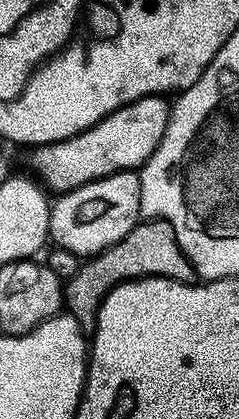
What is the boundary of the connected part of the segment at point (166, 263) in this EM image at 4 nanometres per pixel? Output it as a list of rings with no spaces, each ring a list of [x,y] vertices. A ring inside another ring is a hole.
[[[145,220],[136,225],[134,231],[130,231],[126,239],[122,239],[122,243],[110,247],[97,257],[85,260],[78,275],[67,282],[67,312],[78,319],[85,334],[95,334],[104,300],[127,281],[144,281],[148,277],[165,277],[168,281],[180,281],[183,285],[197,284],[196,269],[182,251],[176,238],[176,228],[169,221]]]

